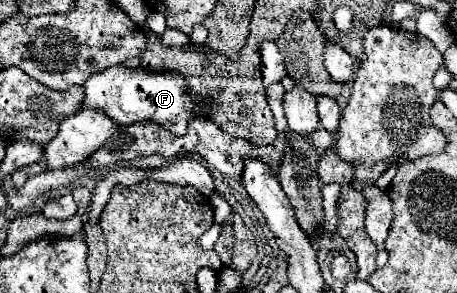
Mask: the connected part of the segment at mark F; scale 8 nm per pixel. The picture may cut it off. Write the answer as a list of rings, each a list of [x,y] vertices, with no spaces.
[[[110,66],[98,74],[92,74],[84,82],[82,108],[102,110],[116,126],[132,124],[138,120],[154,120],[168,128],[172,134],[186,134],[186,124],[194,118],[196,104],[204,104],[202,98],[192,98],[186,92],[186,84],[176,72],[146,72],[142,68],[128,70],[124,66]]]

